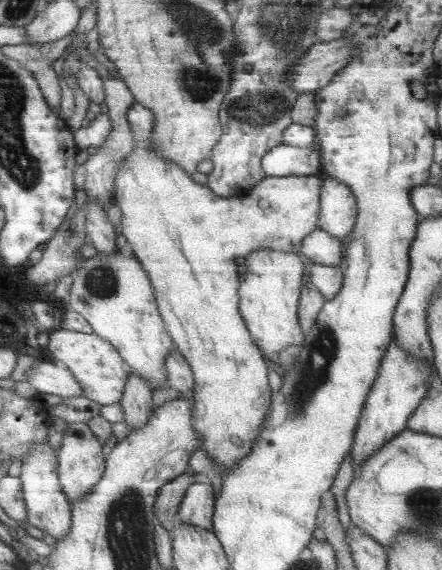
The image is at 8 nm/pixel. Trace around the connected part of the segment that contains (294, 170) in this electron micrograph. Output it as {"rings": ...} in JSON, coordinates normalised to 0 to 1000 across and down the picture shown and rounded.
{"rings":[[[638,251],[590,275],[590,291],[611,311],[710,307],[726,302],[726,270],[719,260]]]}

